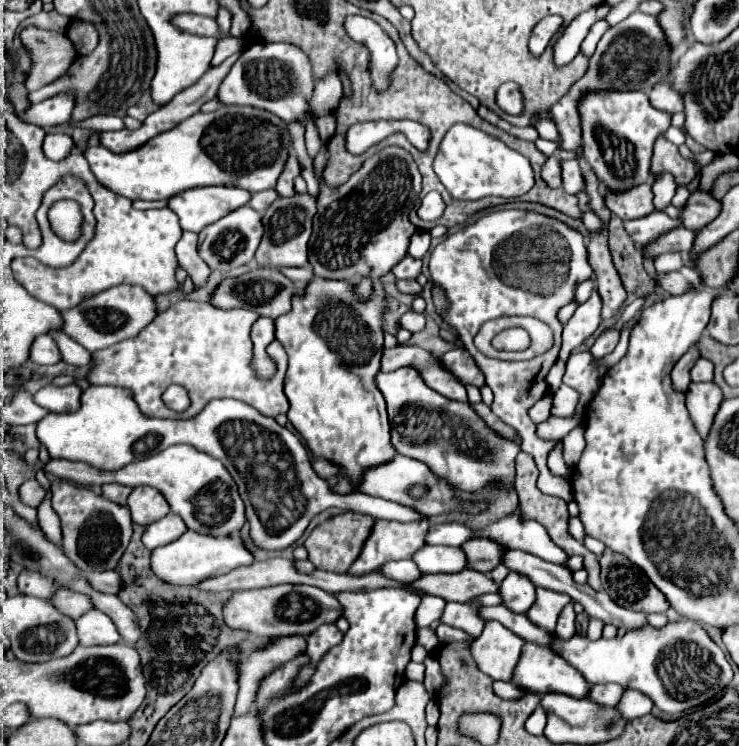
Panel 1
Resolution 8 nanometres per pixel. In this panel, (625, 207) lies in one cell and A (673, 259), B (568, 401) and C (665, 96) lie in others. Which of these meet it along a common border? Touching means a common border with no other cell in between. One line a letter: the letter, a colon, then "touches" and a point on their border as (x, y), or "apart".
A: apart
B: apart
C: apart

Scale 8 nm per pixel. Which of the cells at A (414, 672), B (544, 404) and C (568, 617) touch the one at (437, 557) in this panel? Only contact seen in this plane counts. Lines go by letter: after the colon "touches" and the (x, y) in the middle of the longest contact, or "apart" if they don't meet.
A: apart
B: apart
C: apart

